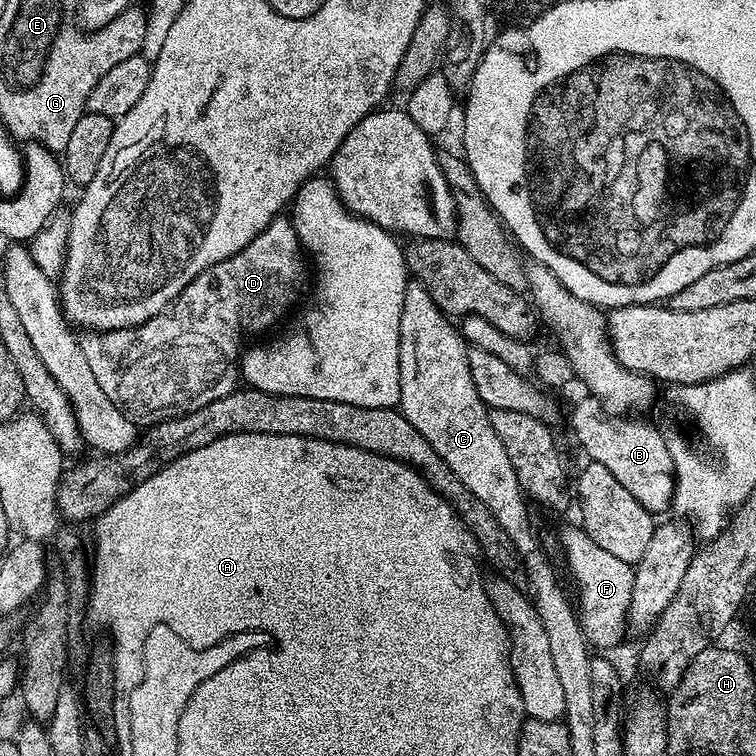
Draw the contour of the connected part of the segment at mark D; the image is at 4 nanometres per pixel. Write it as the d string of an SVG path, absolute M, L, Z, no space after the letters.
M284 214L275 216L270 226L258 233L245 248L238 250L238 254L198 273L176 295L171 305L158 315L133 328L115 328L109 332L85 331L80 336L82 354L86 354L90 371L98 386L102 386L106 398L117 404L122 412L166 420L170 416L198 410L214 402L214 398L236 391L238 361L242 355L240 339L244 332L264 332L274 327L287 314L288 307L296 300L296 287L304 280L304 264L306 268L300 239L291 219Z

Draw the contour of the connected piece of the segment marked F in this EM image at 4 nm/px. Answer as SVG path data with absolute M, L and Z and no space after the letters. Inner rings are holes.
M583 527L564 528L560 532L560 544L564 547L564 552L568 555L568 568L572 571L572 580L576 583L576 592L580 595L580 604L578 600L578 615L580 624L584 628L584 637L588 640L589 645L596 650L608 650L612 648L626 633L628 622L628 607L634 590L634 578L636 573L633 565L622 562L622 558L614 558L607 550L602 550L594 538L585 532Z

